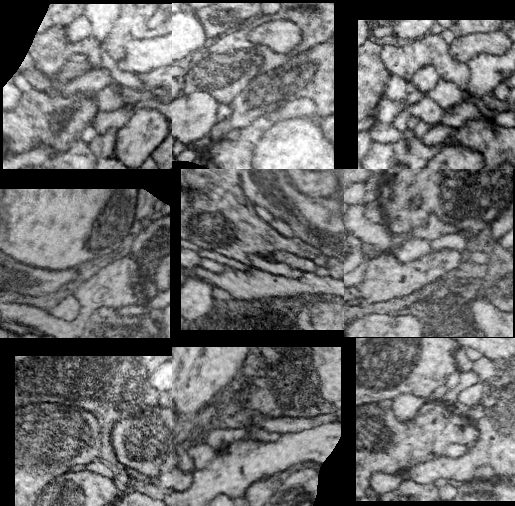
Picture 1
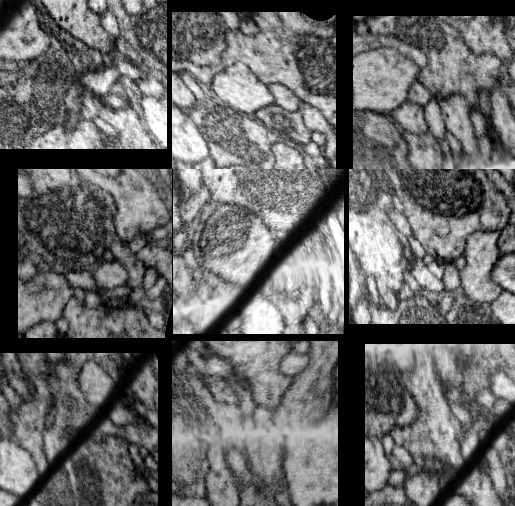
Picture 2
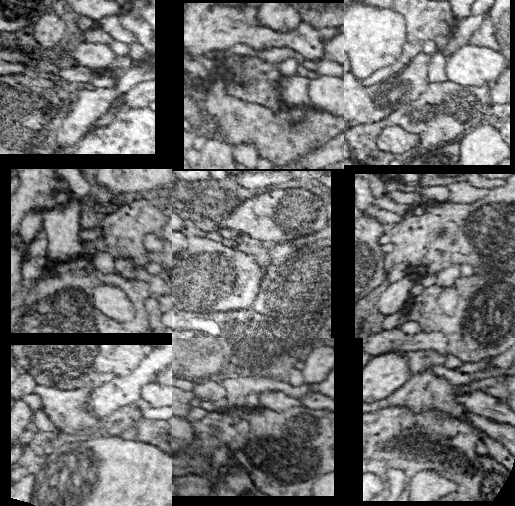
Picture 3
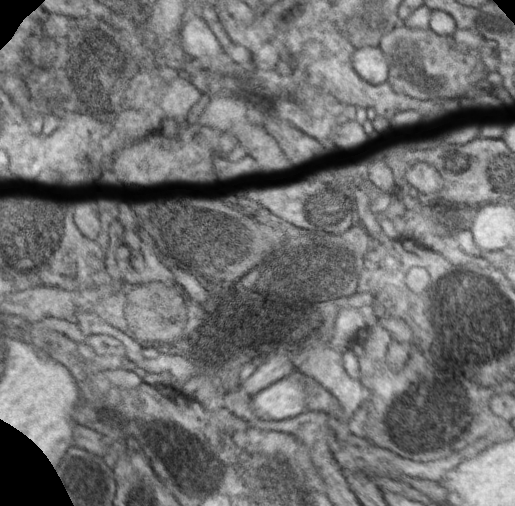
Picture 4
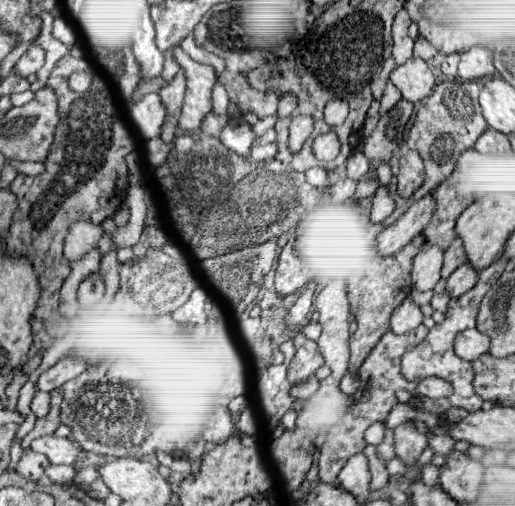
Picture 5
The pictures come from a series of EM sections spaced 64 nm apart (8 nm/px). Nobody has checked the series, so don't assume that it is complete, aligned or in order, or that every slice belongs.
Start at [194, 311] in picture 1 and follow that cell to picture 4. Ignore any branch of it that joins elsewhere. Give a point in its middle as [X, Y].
[274, 367]

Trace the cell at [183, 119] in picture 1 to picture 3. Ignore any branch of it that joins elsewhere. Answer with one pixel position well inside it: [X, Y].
[475, 65]

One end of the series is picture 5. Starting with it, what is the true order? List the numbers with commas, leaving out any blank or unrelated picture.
5, 4, 3, 2, 1

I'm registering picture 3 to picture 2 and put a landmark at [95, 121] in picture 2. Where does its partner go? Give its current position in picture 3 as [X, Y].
[24, 181]

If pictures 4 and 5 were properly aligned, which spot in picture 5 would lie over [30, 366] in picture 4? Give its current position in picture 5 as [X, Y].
[18, 324]

